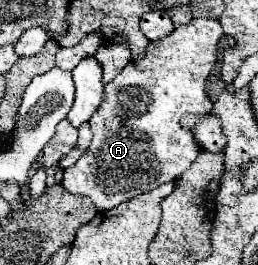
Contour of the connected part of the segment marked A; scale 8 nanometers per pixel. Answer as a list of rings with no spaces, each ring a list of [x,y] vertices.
[[[194,18],[190,24],[176,28],[162,40],[150,42],[142,58],[130,62],[114,80],[106,84],[104,104],[98,108],[94,118],[90,120],[92,128],[92,144],[78,158],[78,162],[64,170],[62,186],[70,194],[80,194],[92,198],[98,212],[106,212],[116,208],[118,204],[138,196],[146,190],[152,190],[168,180],[178,180],[184,170],[200,154],[198,142],[194,142],[194,134],[190,130],[182,130],[180,118],[182,114],[206,114],[212,112],[214,102],[206,94],[206,80],[216,64],[216,44],[224,36],[224,30],[218,20],[212,18]]]

